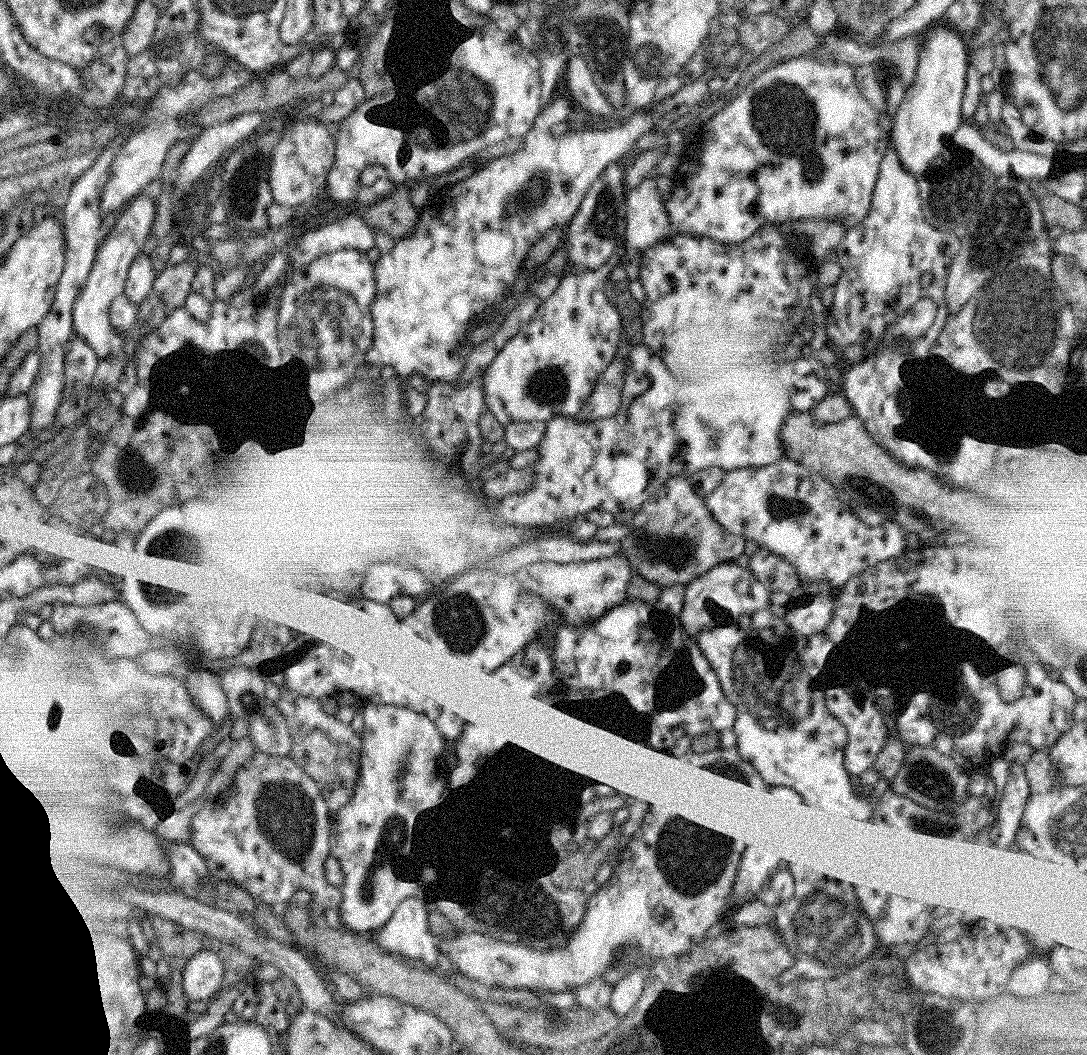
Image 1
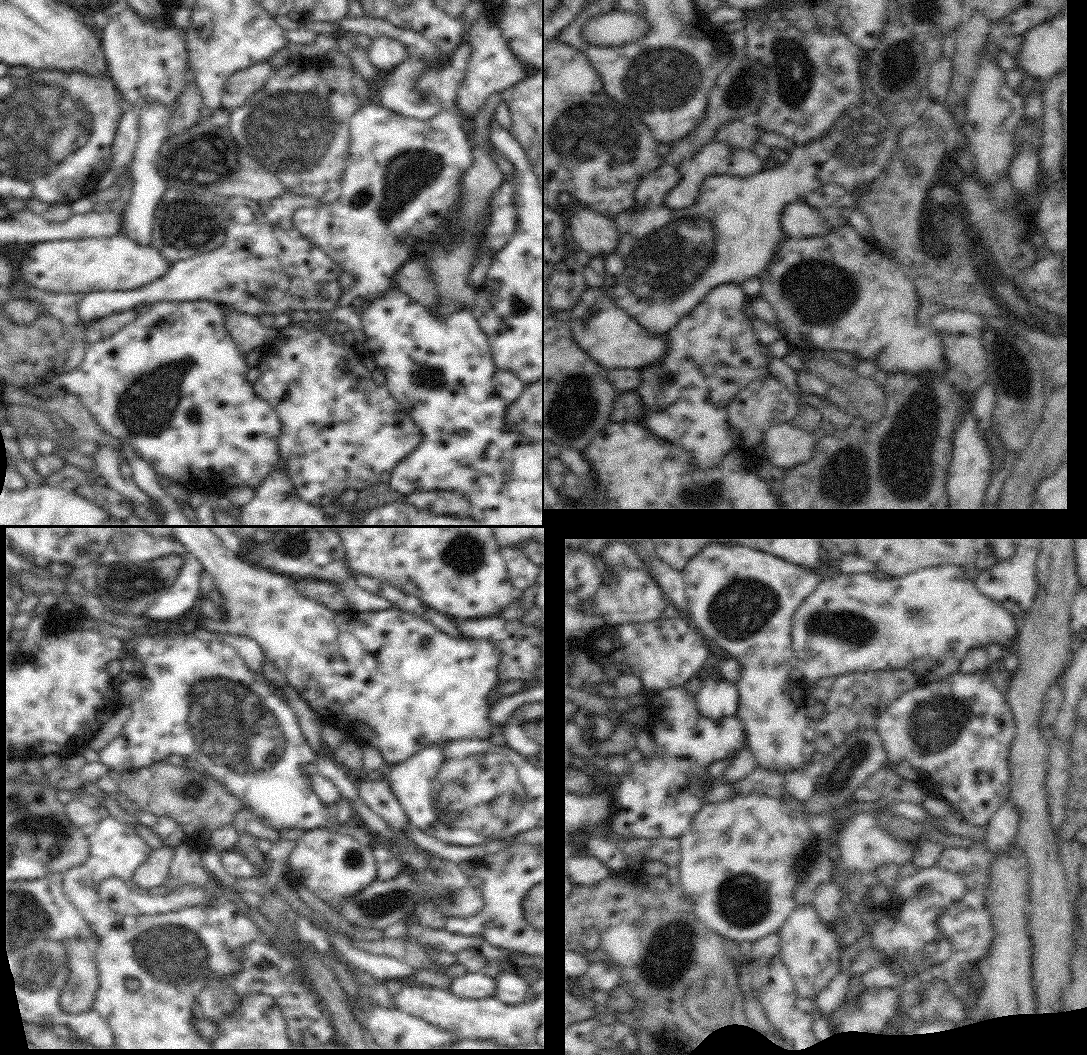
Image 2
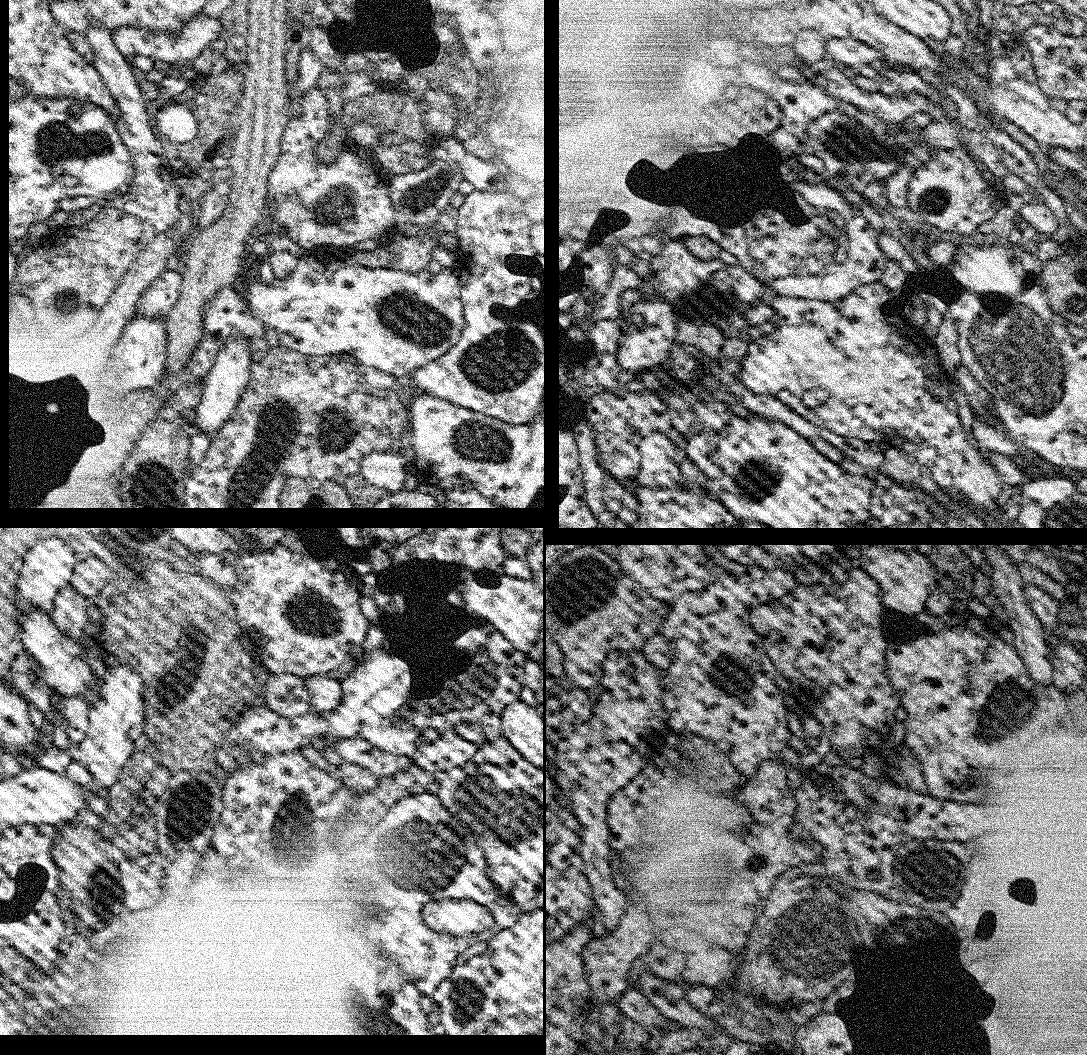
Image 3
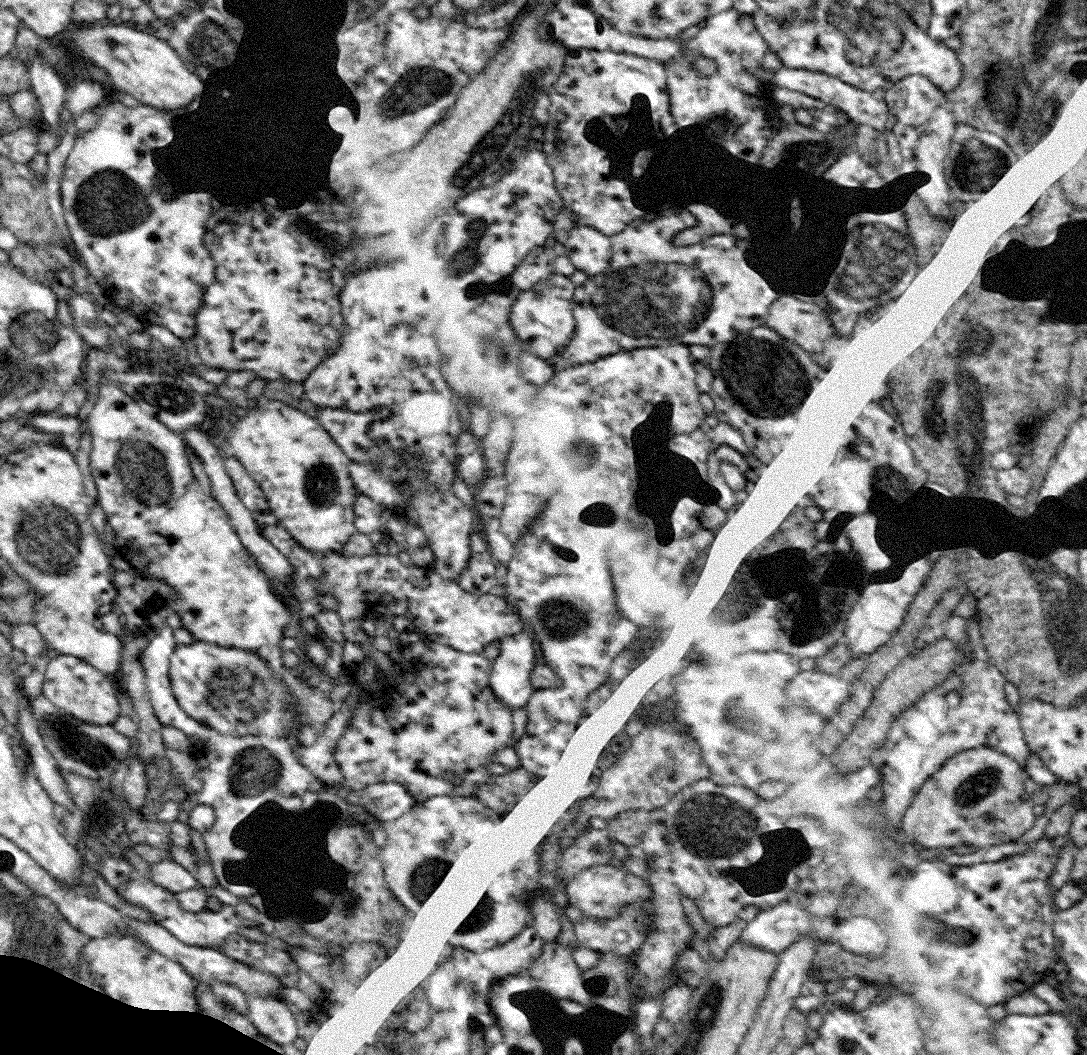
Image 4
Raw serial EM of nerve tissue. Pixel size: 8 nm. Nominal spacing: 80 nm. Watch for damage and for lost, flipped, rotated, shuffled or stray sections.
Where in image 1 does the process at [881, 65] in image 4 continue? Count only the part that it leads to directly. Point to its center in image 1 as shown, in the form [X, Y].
[1066, 827]

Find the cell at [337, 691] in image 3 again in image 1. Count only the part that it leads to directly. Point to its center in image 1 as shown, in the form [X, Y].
[759, 864]

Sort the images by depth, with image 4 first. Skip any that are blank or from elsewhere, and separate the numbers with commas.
4, 1, 2, 3

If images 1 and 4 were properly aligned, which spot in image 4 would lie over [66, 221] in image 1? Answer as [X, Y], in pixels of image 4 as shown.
[103, 940]

